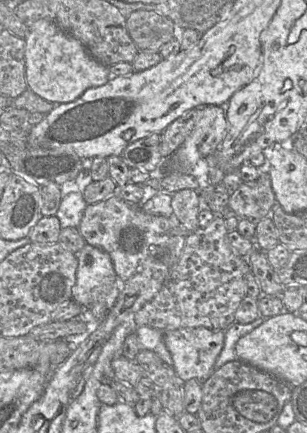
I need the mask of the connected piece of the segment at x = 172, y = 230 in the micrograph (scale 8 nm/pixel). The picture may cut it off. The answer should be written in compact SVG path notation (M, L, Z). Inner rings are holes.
M113 194L87 204L77 228L87 244L109 254L113 268L122 281L128 280L148 257L163 257L171 271L181 255L187 235L191 233L180 227L173 214L148 214L139 204L130 204Z

